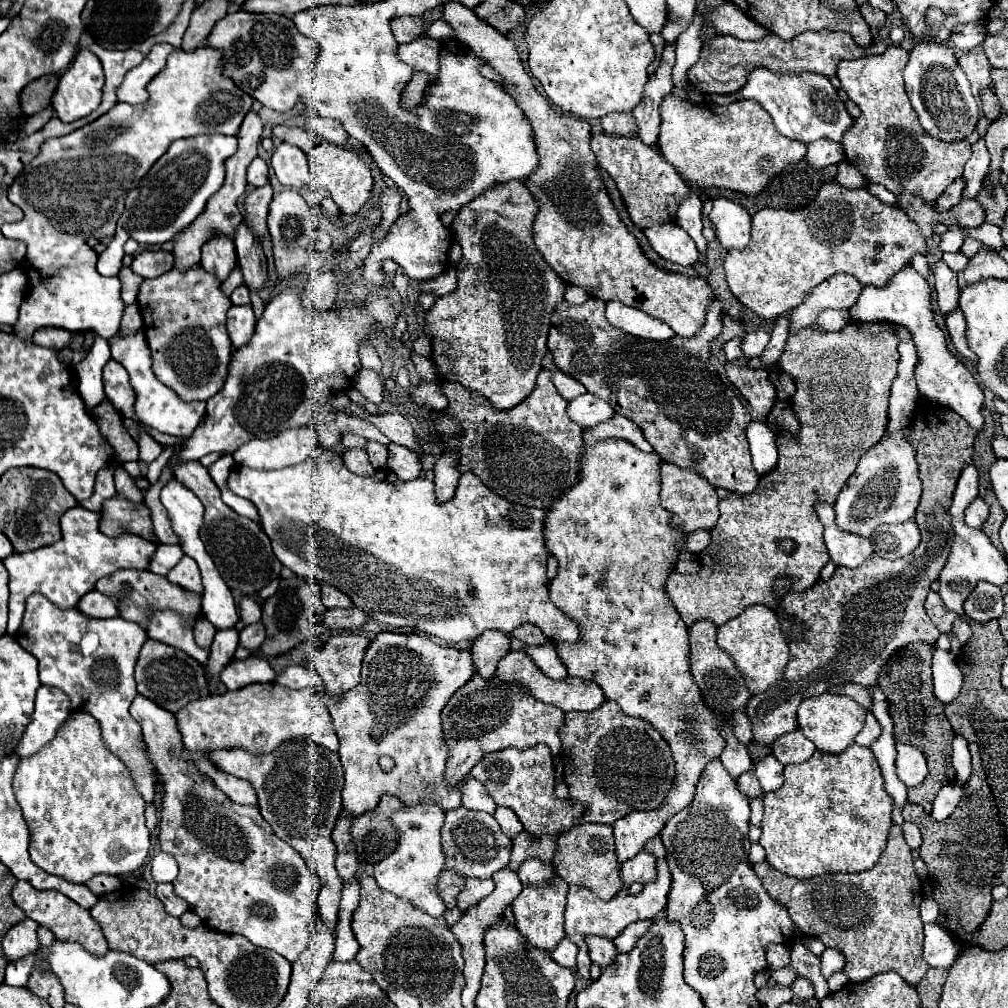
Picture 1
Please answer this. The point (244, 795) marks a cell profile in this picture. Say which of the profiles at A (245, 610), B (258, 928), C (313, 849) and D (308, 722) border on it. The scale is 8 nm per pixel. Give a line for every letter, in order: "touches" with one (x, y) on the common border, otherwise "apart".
A: apart
B: touches (217, 785)
C: touches (235, 776)
D: touches (197, 752)

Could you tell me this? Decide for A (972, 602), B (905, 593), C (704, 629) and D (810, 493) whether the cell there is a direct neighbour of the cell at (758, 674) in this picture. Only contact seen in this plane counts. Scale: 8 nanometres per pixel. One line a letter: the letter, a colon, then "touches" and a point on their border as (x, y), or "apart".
A: apart
B: touches (782, 674)
C: touches (733, 663)
D: touches (744, 610)

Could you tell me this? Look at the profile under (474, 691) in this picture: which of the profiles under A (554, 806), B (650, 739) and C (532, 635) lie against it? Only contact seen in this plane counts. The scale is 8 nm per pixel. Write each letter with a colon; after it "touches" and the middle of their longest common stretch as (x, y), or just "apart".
A: touches (513, 747)
B: touches (561, 725)
C: apart

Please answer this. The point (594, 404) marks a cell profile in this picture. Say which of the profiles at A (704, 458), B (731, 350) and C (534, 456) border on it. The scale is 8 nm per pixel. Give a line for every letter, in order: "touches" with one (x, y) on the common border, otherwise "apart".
A: touches (602, 399)
B: apart
C: touches (572, 419)

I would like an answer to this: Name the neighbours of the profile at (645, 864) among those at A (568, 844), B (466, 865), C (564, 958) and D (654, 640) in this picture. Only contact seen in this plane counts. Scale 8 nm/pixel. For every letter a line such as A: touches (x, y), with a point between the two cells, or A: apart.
A: touches (620, 879)
B: apart
C: apart
D: touches (631, 857)

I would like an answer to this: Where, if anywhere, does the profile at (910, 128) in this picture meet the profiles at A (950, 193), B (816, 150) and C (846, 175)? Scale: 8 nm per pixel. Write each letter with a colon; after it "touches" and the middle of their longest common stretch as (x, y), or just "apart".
A: touches (946, 187)
B: touches (843, 150)
C: touches (856, 169)

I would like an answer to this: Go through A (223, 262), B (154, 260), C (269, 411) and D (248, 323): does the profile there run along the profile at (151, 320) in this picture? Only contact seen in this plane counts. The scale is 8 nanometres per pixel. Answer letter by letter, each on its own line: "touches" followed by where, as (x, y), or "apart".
A: touches (210, 273)
B: touches (159, 275)
C: touches (225, 379)
D: touches (226, 329)

